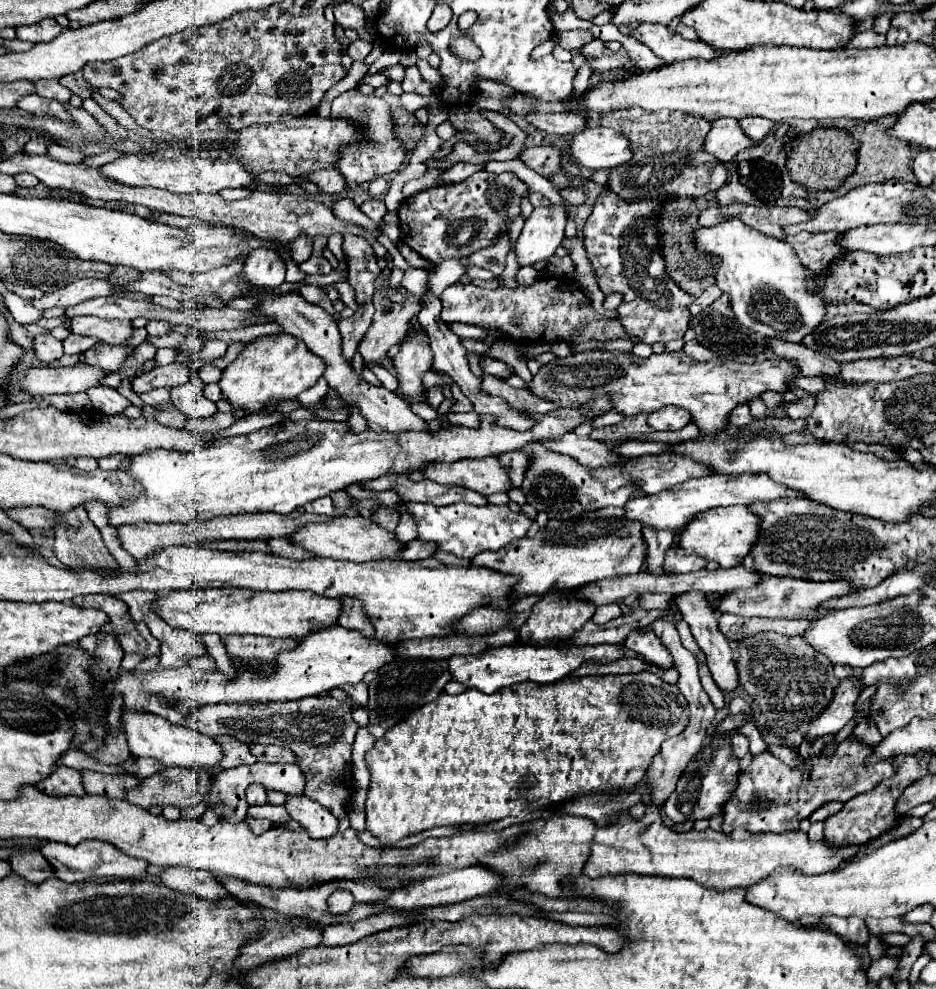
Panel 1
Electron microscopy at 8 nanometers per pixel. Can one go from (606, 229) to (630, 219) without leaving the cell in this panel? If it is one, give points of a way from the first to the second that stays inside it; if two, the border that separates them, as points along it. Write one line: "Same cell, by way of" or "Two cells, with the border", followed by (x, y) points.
Same cell, by way of (619, 226)

